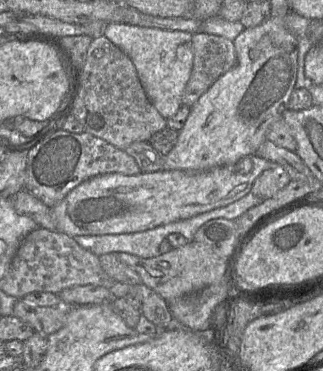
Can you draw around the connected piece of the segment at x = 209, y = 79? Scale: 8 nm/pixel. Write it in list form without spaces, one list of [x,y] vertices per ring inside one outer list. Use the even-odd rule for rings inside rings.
[[[204,32],[192,34],[193,67],[182,97],[182,104],[191,107],[223,74],[237,65],[233,41]]]

